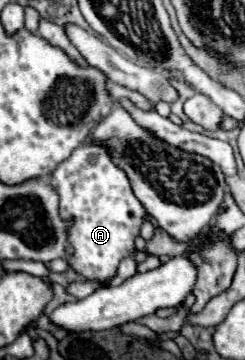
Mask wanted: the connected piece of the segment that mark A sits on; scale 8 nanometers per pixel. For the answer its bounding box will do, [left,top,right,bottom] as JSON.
[50,139,150,283]

